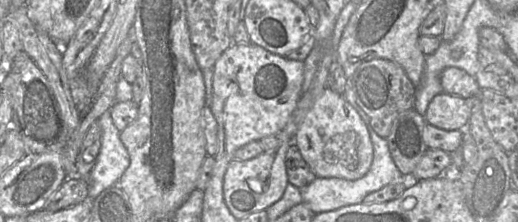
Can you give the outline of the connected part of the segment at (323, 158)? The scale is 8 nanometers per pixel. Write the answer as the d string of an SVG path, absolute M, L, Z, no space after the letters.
M329 86L299 124L294 144L314 174L320 178L357 180L368 172L373 160L373 145L364 121L343 94Z

